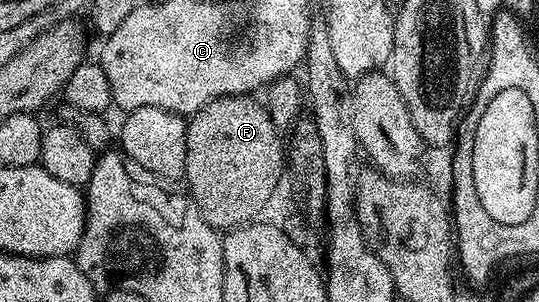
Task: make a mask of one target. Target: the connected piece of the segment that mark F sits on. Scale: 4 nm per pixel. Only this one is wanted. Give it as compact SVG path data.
M219 95L218 98L211 99L211 101L209 101L209 103L205 105L205 107L195 111L195 113L193 113L192 116L187 120L188 132L186 133L186 169L184 170L184 179L186 180L186 190L188 194L191 195L192 200L195 201L196 204L198 205L198 209L202 213L202 217L205 219L205 221L207 221L207 223L209 223L211 227L214 227L217 229L231 229L233 227L242 227L246 223L253 222L253 220L255 220L257 216L259 216L256 214L258 214L259 211L262 210L263 207L266 206L267 203L271 201L272 194L275 193L276 186L278 186L280 183L280 174L282 173L285 174L285 171L286 171L286 151L285 151L285 148L282 146L282 139L280 143L281 132L274 125L274 121L272 120L271 115L269 115L268 113L267 106L260 104L260 107L259 107L259 105L256 104L254 100L255 98L253 98L252 95Z

